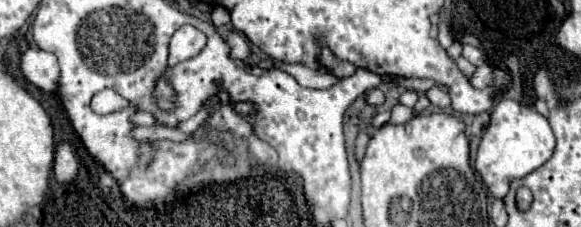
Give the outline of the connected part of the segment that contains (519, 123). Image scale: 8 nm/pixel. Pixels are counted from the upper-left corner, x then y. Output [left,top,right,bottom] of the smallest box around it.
[474,100,554,198]

